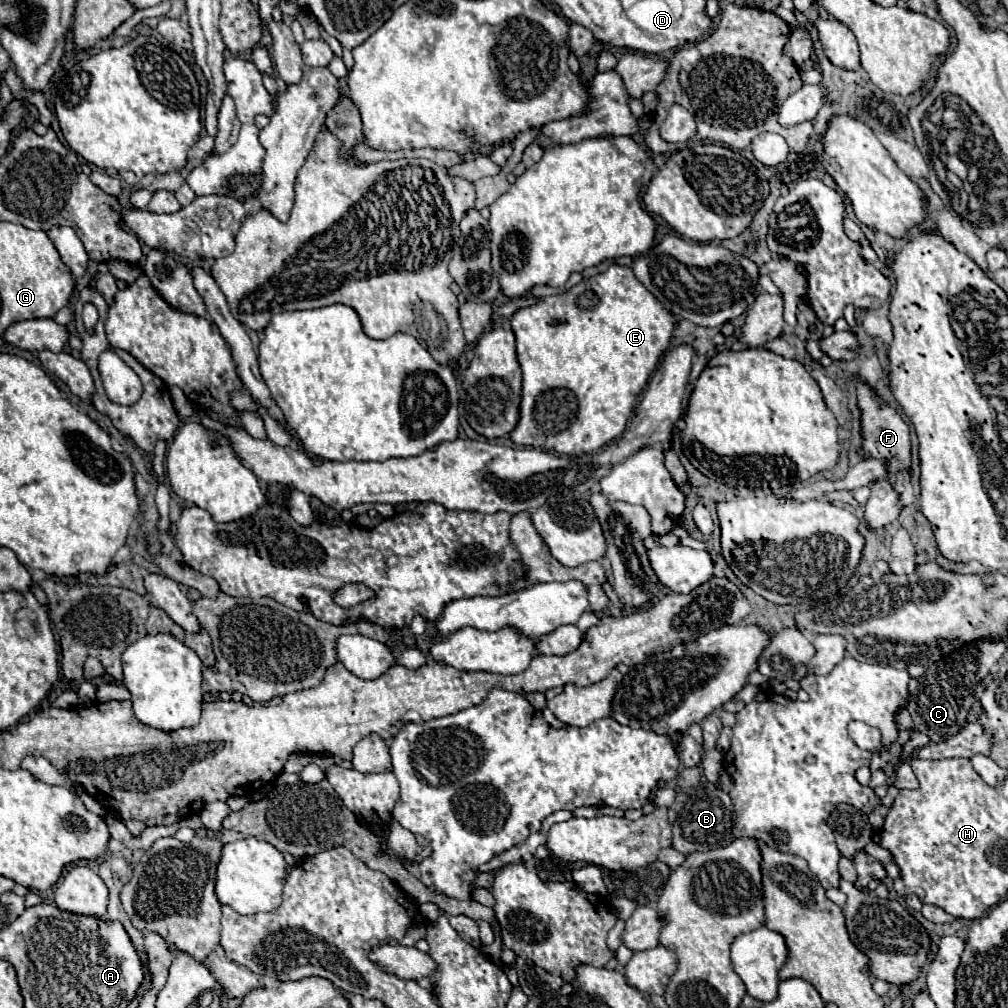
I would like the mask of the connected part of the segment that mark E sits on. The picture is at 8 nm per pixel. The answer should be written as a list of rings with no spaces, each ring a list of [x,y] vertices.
[[[611,265],[605,273],[583,279],[561,295],[541,297],[537,305],[517,309],[511,317],[511,329],[515,333],[517,361],[523,371],[523,399],[521,419],[511,433],[511,441],[561,455],[579,455],[599,451],[621,437],[639,393],[671,343],[675,327],[677,319],[673,313],[637,281],[631,267],[623,265]]]

